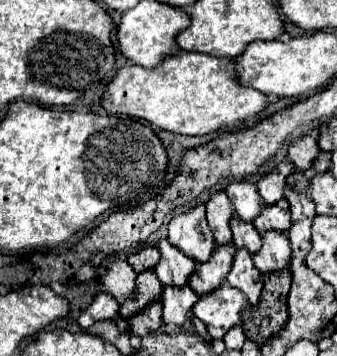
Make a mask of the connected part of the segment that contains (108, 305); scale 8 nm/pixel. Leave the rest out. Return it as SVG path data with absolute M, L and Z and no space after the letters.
M102 292L102 294L98 294L98 296L92 300L90 308L87 308L82 313L90 314L95 322L114 320L114 318L120 316L120 304L118 304L112 296L108 296L108 294Z

